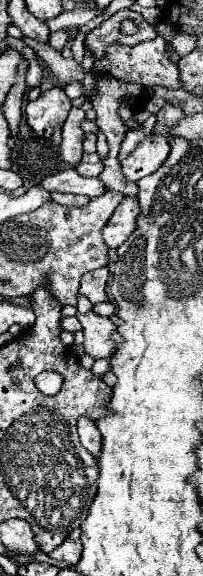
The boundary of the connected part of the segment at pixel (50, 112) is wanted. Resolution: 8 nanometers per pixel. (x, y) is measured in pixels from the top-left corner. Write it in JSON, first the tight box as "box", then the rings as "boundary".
{"box":[25,88,71,138],"boundary":[[[51,88],[25,106],[25,118],[37,136],[51,138],[51,134],[63,126],[69,110],[71,100],[65,96],[63,88]]]}

